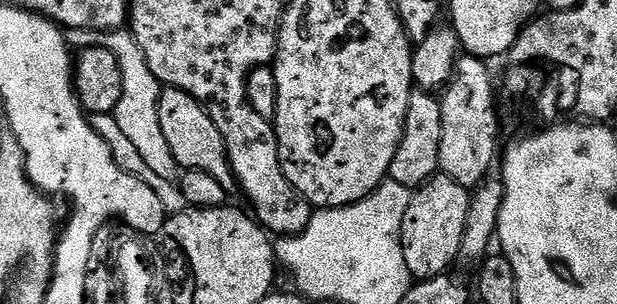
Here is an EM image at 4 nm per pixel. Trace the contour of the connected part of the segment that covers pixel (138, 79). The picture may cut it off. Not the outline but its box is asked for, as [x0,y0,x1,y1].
[88,30,180,181]

